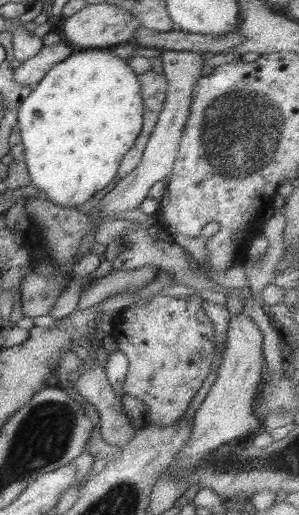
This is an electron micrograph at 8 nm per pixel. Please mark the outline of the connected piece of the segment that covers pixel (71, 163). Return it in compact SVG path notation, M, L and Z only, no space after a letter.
M110 48L72 51L66 61L46 72L18 112L17 126L24 144L23 159L31 177L30 185L36 186L48 202L77 209L117 175L123 156L142 133L143 118L142 84L127 60L110 52Z

